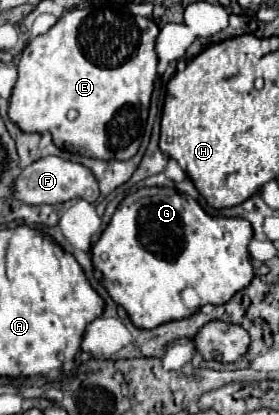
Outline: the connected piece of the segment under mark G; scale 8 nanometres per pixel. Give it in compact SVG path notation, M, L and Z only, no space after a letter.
M154 186L140 188L120 202L110 224L92 246L90 256L94 270L102 272L100 284L108 290L116 304L124 306L130 320L138 328L156 328L164 322L182 320L192 314L180 296L184 288L194 288L202 304L224 304L238 290L246 288L254 276L248 256L250 238L252 226L248 220L210 216L194 198L180 194L176 188Z

